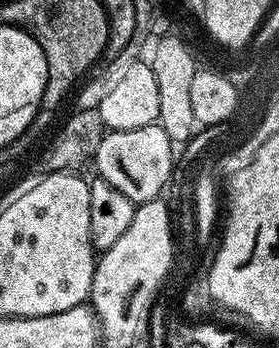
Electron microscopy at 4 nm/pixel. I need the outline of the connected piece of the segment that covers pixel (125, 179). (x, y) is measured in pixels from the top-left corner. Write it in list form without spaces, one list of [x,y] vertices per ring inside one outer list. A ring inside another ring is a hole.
[[[156,122],[144,125],[144,129],[107,130],[92,163],[98,166],[100,178],[137,205],[159,198],[167,190],[174,171],[174,151],[175,144],[171,143],[168,133],[164,133],[161,123]]]

